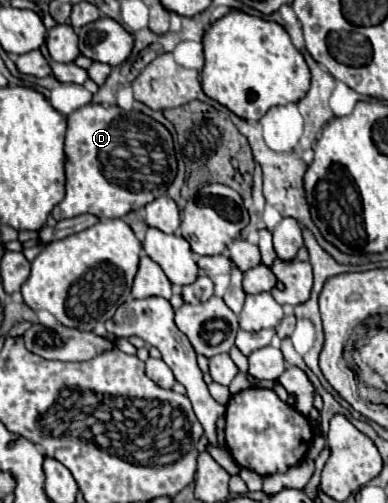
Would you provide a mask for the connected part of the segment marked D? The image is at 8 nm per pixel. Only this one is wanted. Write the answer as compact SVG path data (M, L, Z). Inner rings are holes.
M84 105L76 109L68 117L68 131L66 131L66 197L62 203L58 203L52 211L52 217L56 221L78 217L84 213L96 215L98 219L118 219L124 217L130 211L136 211L144 207L146 203L154 201L156 197L164 195L168 185L176 177L176 155L174 155L174 145L172 145L172 135L168 133L166 127L156 123L154 119L136 113L134 111L134 123L132 115L126 113L120 107L102 107L102 105Z

